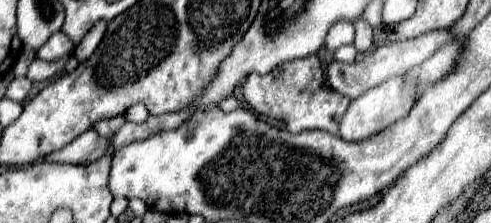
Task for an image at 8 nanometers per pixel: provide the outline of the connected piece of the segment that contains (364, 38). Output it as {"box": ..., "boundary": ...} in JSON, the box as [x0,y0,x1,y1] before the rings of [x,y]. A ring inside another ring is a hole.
{"box":[353,16,375,52],"boundary":[[[363,16],[361,18],[357,18],[357,22],[353,22],[355,24],[355,48],[357,48],[357,52],[369,52],[375,44],[373,44],[373,28],[363,20]]]}

